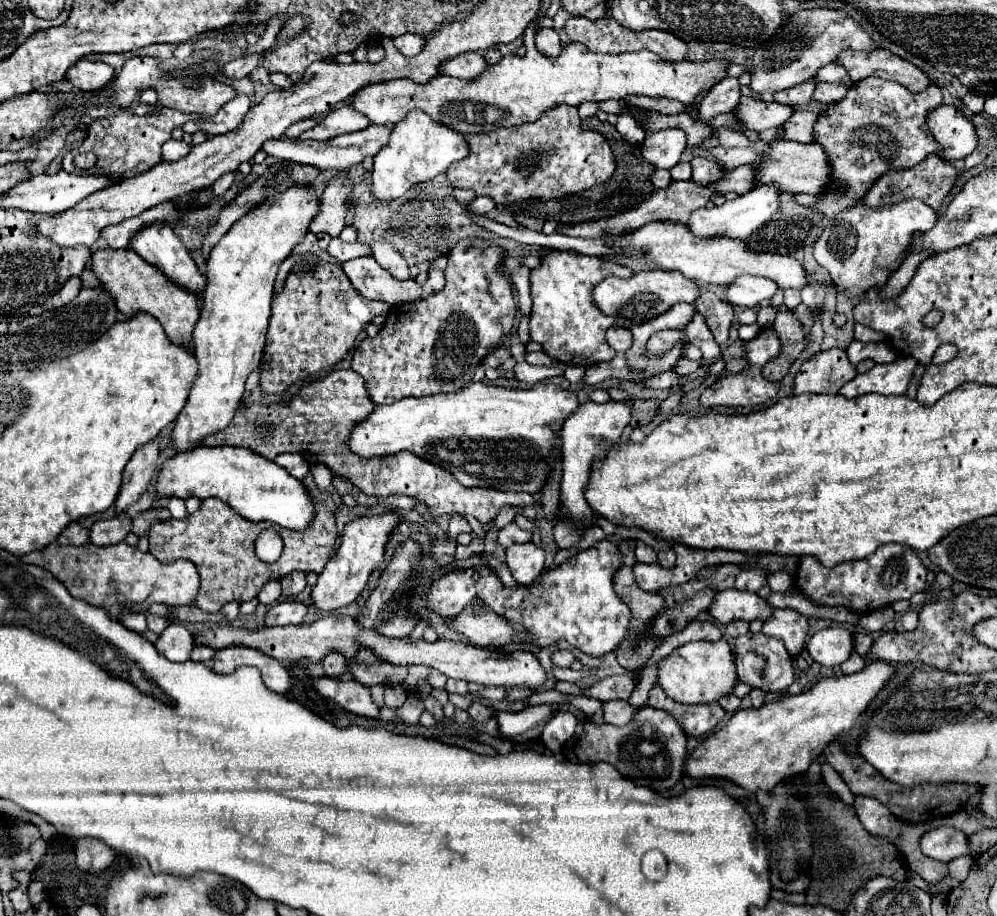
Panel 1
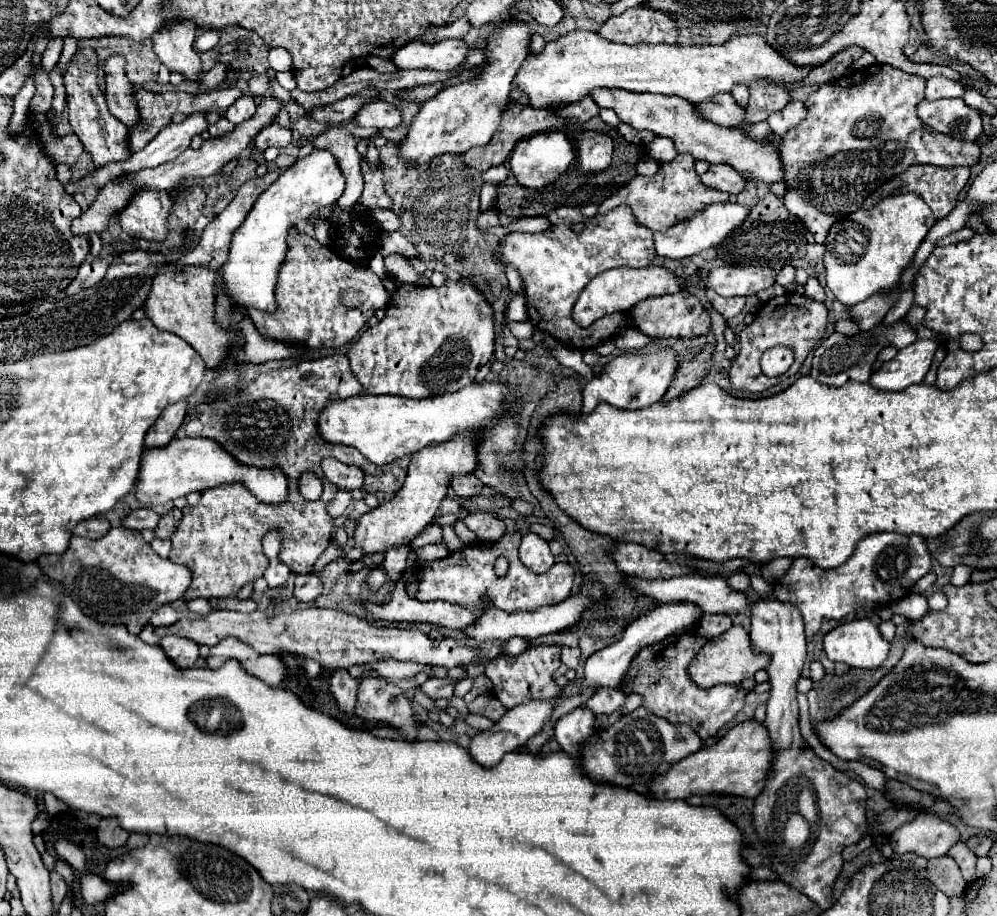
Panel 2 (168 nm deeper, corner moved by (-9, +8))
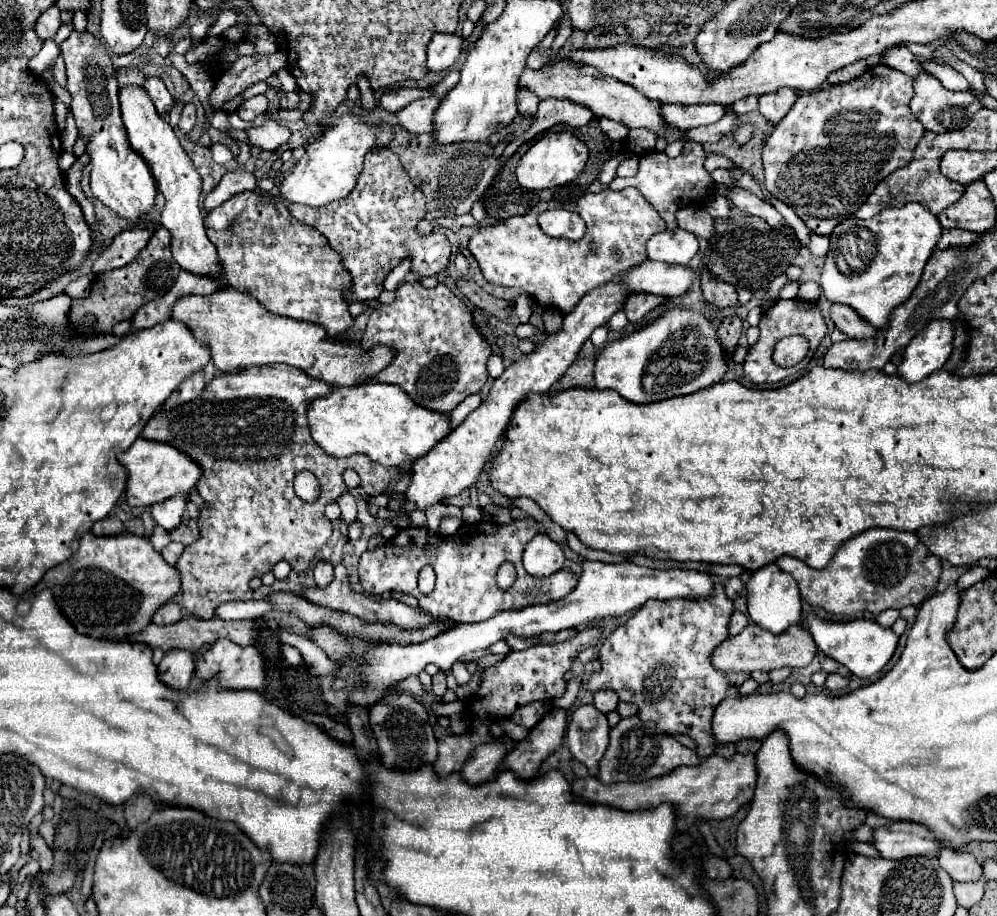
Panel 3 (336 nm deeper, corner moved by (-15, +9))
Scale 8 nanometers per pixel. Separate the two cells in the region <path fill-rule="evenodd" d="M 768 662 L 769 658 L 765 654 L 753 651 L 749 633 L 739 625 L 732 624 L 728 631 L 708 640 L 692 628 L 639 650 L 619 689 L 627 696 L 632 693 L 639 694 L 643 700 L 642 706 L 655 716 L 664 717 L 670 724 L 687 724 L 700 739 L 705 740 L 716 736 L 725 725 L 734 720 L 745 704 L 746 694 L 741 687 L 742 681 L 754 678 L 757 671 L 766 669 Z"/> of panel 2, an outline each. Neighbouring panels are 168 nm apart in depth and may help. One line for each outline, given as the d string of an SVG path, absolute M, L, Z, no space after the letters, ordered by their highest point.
M732 624L732 627L728 631L708 639L699 649L699 653L694 655L692 661L690 661L687 667L688 676L694 682L699 689L710 689L717 685L738 685L741 686L745 679L754 678L754 674L761 670L766 669L769 662L769 658L765 654L759 654L753 651L751 646L751 640L749 633L739 625Z
M692 628L646 646L635 654L619 687L627 696L639 694L643 700L642 706L655 716L664 717L670 724L687 724L703 740L716 736L725 725L734 720L743 708L746 696L743 688L738 685L717 685L710 689L699 689L692 682L687 667L705 641L707 639L702 638Z

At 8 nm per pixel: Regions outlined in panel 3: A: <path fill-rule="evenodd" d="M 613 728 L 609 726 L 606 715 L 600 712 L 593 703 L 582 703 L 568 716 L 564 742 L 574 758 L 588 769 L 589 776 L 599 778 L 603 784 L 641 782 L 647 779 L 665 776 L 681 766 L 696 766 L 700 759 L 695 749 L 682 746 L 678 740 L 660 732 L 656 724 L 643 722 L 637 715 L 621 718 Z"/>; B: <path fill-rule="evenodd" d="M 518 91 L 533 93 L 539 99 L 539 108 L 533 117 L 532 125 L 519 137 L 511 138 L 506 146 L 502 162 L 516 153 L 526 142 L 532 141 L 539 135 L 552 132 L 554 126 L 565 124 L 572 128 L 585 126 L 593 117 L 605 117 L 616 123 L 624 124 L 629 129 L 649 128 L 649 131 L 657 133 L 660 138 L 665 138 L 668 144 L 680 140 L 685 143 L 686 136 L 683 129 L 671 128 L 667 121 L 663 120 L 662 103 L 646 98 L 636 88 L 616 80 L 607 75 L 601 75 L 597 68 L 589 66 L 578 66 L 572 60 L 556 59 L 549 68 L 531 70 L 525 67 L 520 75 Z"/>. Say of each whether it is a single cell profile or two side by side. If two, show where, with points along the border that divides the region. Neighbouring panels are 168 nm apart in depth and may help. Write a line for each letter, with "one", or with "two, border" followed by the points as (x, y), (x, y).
A: two, border (610, 728), (608, 730), (607, 748), (599, 761), (599, 777)
B: two, border (540, 101), (550, 97), (569, 99), (587, 107), (595, 116)

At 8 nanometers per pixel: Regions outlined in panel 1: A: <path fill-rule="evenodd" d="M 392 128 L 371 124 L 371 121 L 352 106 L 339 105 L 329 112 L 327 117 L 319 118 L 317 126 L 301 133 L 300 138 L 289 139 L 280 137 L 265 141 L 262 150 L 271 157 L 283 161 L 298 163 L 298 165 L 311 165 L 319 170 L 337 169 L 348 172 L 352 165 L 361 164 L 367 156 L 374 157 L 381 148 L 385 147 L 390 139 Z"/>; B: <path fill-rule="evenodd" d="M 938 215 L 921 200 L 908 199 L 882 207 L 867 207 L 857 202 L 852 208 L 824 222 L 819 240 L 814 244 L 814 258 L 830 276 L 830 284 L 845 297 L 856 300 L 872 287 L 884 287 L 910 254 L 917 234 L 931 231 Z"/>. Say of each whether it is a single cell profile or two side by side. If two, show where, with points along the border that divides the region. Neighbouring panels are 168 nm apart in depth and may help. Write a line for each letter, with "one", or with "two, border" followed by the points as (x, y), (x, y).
A: two, border (370, 124), (363, 130), (339, 134), (323, 140), (299, 138)
B: one

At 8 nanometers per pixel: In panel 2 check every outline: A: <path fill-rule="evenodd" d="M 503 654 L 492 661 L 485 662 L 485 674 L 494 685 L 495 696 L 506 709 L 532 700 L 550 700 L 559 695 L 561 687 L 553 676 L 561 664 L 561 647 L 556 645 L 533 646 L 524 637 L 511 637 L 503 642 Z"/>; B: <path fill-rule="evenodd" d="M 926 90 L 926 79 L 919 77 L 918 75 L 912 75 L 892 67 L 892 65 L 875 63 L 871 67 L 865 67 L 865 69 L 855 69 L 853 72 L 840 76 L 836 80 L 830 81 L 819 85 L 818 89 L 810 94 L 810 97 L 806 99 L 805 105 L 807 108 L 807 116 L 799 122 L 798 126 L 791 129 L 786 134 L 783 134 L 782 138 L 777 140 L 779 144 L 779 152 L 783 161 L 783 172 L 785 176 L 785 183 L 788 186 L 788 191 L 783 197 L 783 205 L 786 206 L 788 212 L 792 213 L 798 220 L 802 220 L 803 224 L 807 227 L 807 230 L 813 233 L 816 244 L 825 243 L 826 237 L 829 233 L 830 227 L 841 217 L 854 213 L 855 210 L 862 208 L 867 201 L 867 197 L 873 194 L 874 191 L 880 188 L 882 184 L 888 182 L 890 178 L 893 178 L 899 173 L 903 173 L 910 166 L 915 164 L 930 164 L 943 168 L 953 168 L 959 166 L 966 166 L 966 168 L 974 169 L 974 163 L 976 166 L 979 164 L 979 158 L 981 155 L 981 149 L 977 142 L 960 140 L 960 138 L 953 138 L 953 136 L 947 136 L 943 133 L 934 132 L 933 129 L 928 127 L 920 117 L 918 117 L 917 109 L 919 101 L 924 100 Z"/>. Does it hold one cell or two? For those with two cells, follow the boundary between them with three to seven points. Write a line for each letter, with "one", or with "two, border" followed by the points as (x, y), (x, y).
A: two, border (532, 646), (516, 655), (503, 654)
B: one

